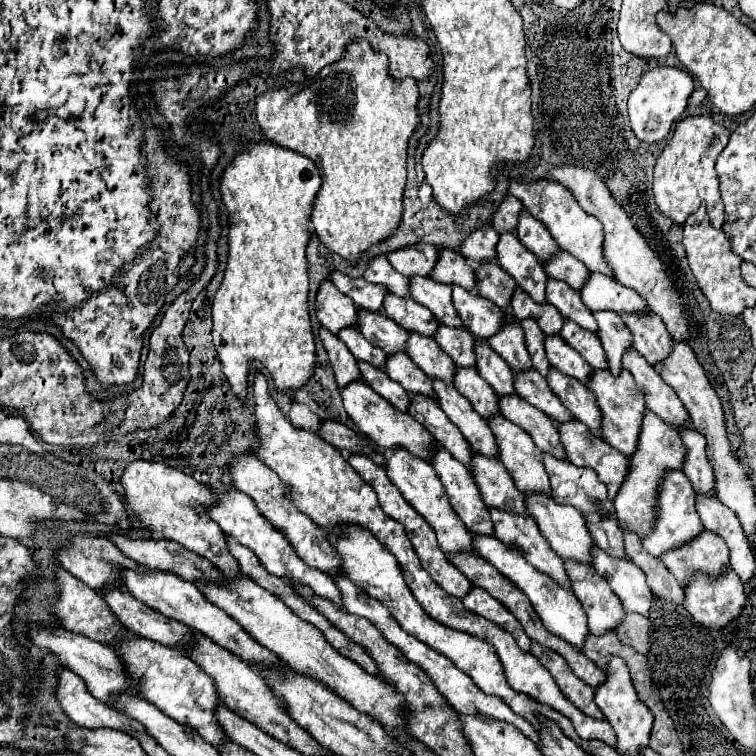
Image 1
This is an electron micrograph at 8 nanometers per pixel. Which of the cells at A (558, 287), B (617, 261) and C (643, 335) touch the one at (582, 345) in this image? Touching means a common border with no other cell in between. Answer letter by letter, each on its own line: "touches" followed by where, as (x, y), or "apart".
A: touches (580, 326)
B: apart
C: apart

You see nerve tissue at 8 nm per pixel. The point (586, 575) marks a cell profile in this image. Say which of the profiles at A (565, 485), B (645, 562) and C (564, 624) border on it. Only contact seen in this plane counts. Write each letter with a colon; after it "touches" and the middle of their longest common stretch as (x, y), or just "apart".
A: apart
B: apart
C: touches (583, 609)

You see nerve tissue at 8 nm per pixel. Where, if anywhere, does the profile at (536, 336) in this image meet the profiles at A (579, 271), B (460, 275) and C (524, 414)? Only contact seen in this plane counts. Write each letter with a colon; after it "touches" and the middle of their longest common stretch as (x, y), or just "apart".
A: apart
B: apart
C: apart

